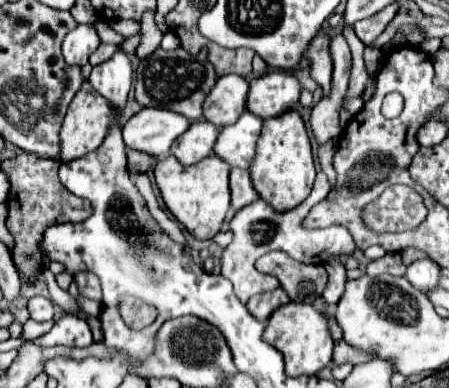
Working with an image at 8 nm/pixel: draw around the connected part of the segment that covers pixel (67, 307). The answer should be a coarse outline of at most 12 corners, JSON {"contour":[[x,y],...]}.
{"contour":[[47,268],[41,276],[47,283],[50,299],[66,313],[77,316],[77,301],[58,286]]}

